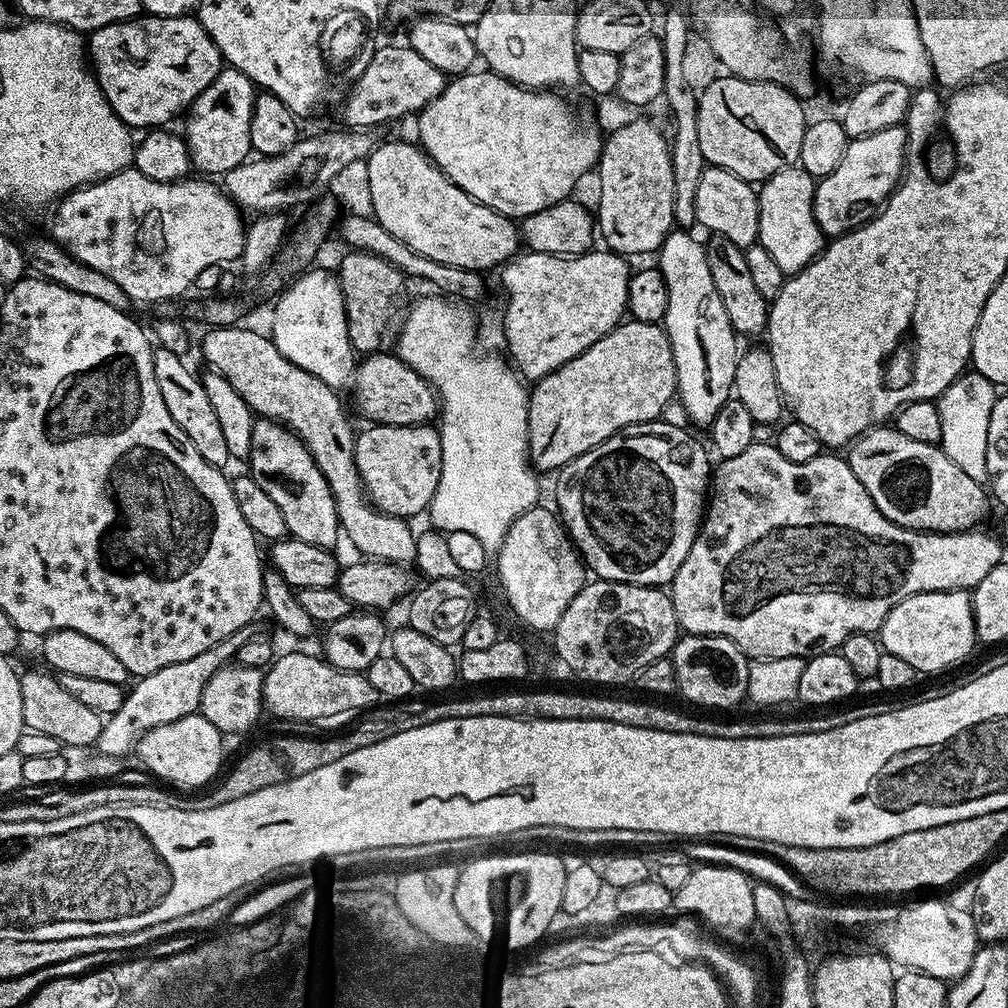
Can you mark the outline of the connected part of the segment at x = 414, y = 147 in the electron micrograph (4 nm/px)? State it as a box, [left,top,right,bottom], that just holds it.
[367,138,522,273]

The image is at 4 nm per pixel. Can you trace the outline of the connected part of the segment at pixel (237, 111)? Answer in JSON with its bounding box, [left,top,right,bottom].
[182,67,258,174]

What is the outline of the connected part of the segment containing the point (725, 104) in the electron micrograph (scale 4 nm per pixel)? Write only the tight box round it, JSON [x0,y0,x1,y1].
[698,74,806,182]

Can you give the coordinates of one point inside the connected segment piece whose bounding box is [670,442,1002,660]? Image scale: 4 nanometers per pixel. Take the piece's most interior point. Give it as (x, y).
(791, 558)

